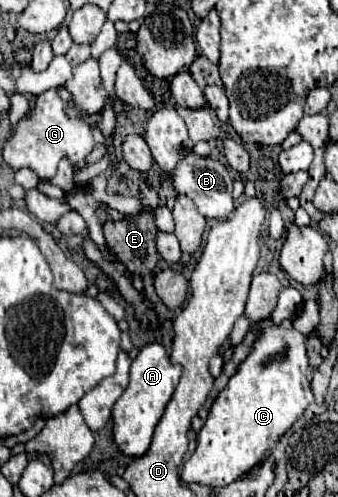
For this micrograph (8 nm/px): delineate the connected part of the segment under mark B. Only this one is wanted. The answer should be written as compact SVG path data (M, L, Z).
M183 149L183 157L179 159L179 165L175 167L175 171L171 171L169 179L173 183L173 191L177 195L191 197L199 213L205 215L207 219L227 219L235 209L233 197L231 197L233 179L229 171L225 169L225 165L221 165L219 161L211 157L201 157L191 149Z

